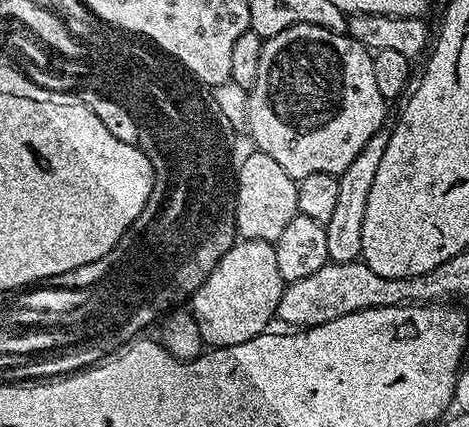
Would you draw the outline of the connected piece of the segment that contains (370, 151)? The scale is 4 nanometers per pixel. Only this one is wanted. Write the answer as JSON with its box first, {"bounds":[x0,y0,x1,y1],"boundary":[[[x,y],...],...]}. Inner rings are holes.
{"bounds":[324,127,389,263],"boundary":[[[382,127],[378,133],[371,135],[371,139],[367,139],[363,151],[359,151],[359,155],[355,155],[351,167],[347,167],[339,174],[339,196],[337,202],[335,202],[335,212],[331,214],[329,221],[324,222],[325,234],[327,235],[327,255],[330,262],[347,263],[348,261],[358,260],[361,256],[361,248],[363,247],[363,211],[367,209],[367,191],[371,191],[371,182],[375,179],[375,171],[379,171],[379,162],[383,160],[383,151],[388,142],[389,129]]]}

